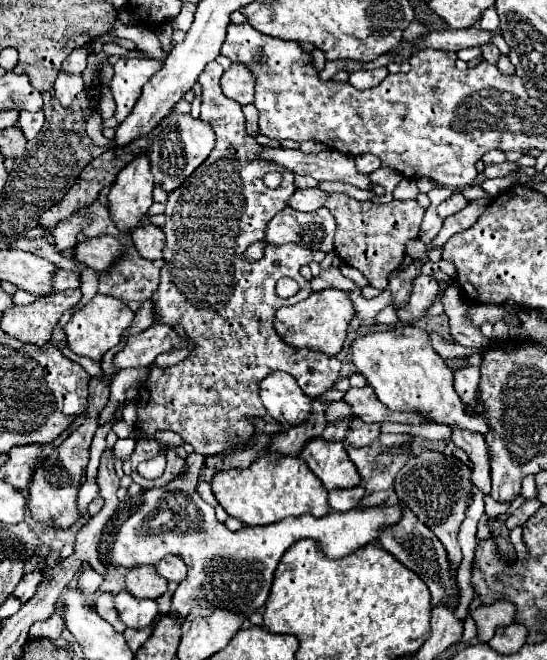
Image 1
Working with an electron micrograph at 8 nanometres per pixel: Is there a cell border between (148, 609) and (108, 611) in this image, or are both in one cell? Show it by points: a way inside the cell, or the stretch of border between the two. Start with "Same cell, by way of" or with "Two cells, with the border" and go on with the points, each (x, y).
Two cells, with the border (114, 596), (114, 603), (118, 615), (120, 616), (120, 619), (126, 624), (127, 628)

